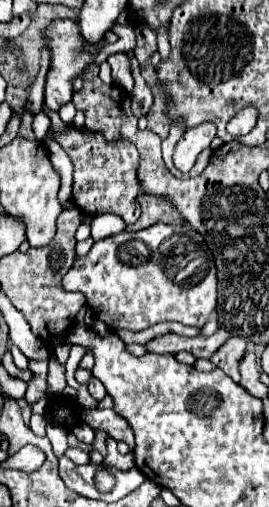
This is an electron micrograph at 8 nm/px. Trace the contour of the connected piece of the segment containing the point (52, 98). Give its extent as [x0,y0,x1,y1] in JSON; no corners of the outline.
[43,19,136,111]

